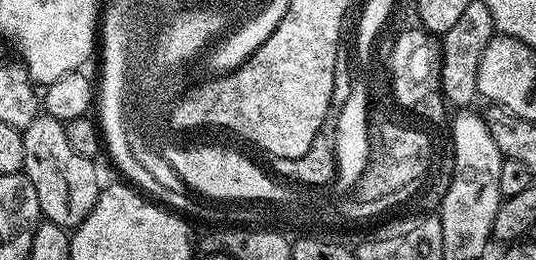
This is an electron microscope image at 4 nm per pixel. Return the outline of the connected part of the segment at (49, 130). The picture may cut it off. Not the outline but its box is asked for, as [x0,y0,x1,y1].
[22,113,101,229]

